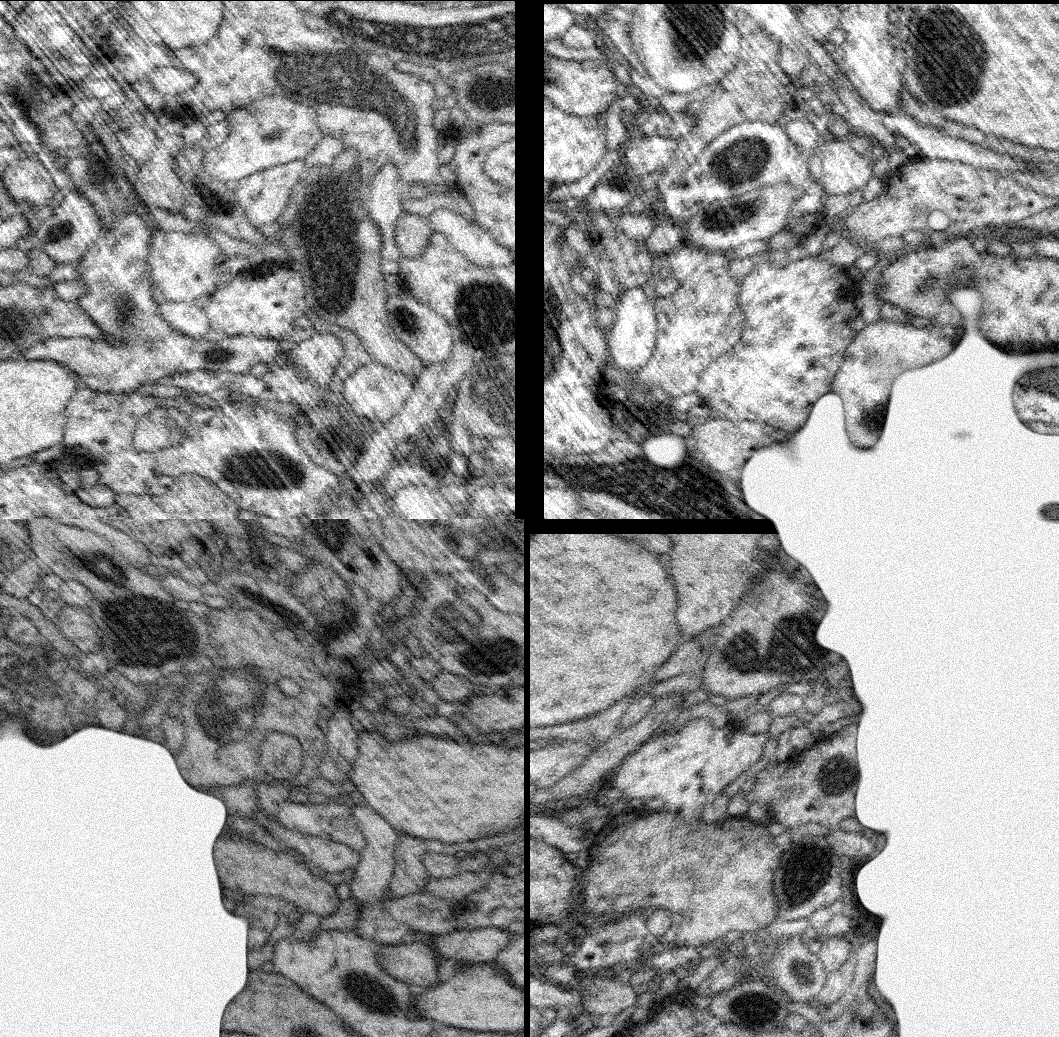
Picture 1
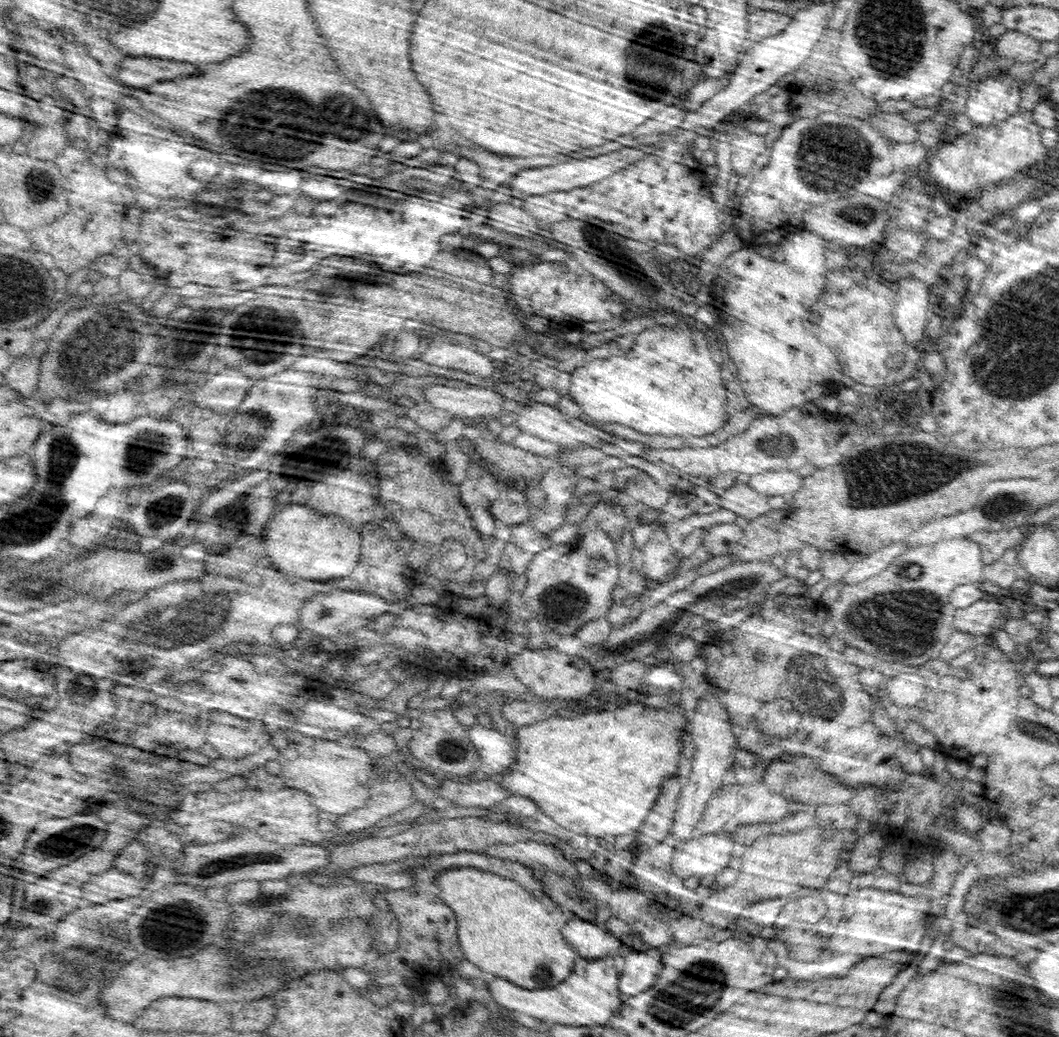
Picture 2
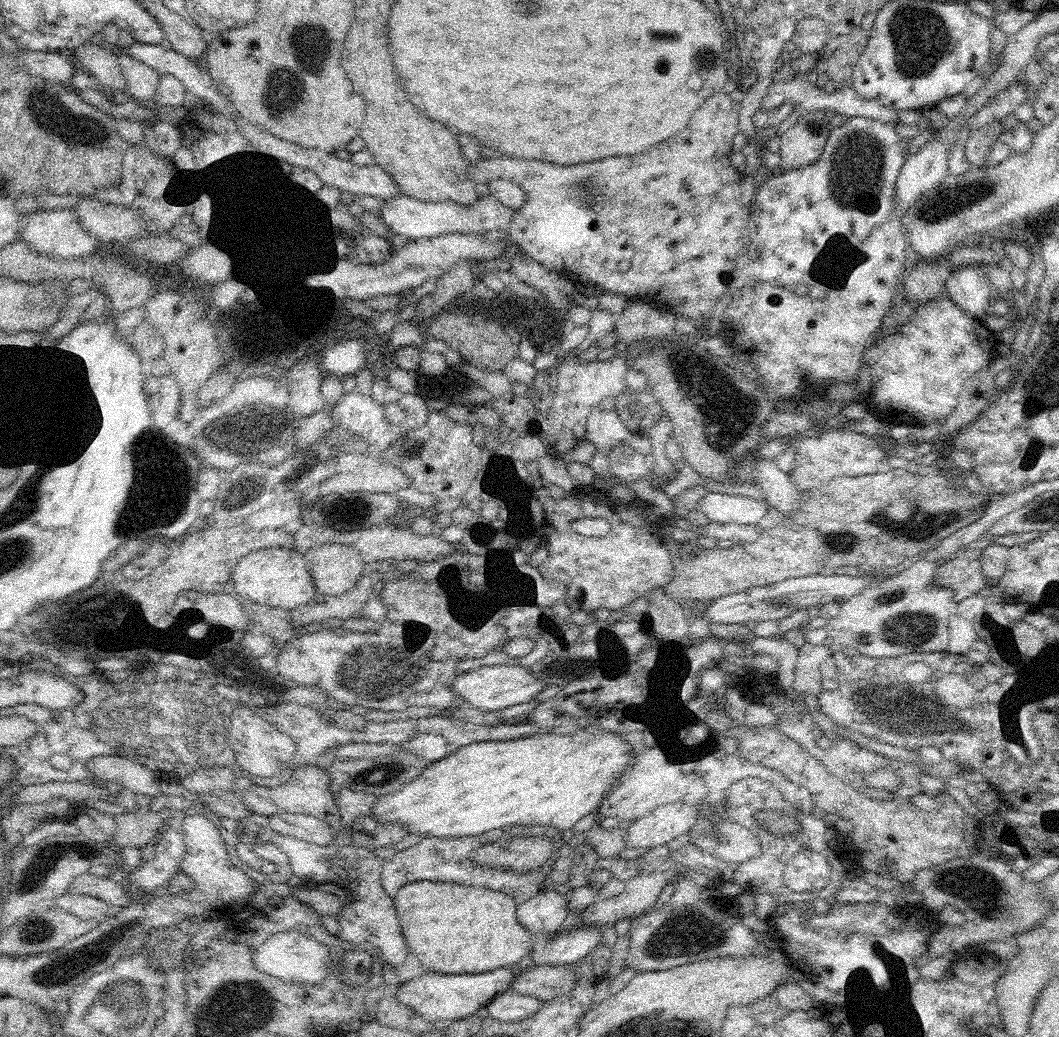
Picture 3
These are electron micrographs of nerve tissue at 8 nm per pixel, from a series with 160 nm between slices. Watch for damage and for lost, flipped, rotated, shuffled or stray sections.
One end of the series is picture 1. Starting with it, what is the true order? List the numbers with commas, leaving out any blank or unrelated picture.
1, 2, 3

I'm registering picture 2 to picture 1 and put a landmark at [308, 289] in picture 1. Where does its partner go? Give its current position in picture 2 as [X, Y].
[192, 806]

